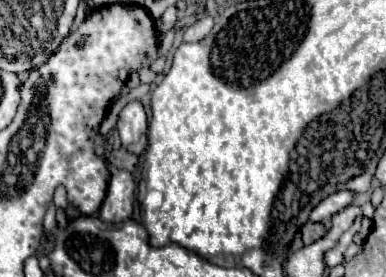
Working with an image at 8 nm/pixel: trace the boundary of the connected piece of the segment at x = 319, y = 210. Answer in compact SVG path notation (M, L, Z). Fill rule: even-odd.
M340 190L336 194L330 194L328 198L324 198L312 212L310 212L310 220L312 222L320 222L324 218L334 216L336 212L344 210L346 206L350 206L354 202L354 192L352 190Z

